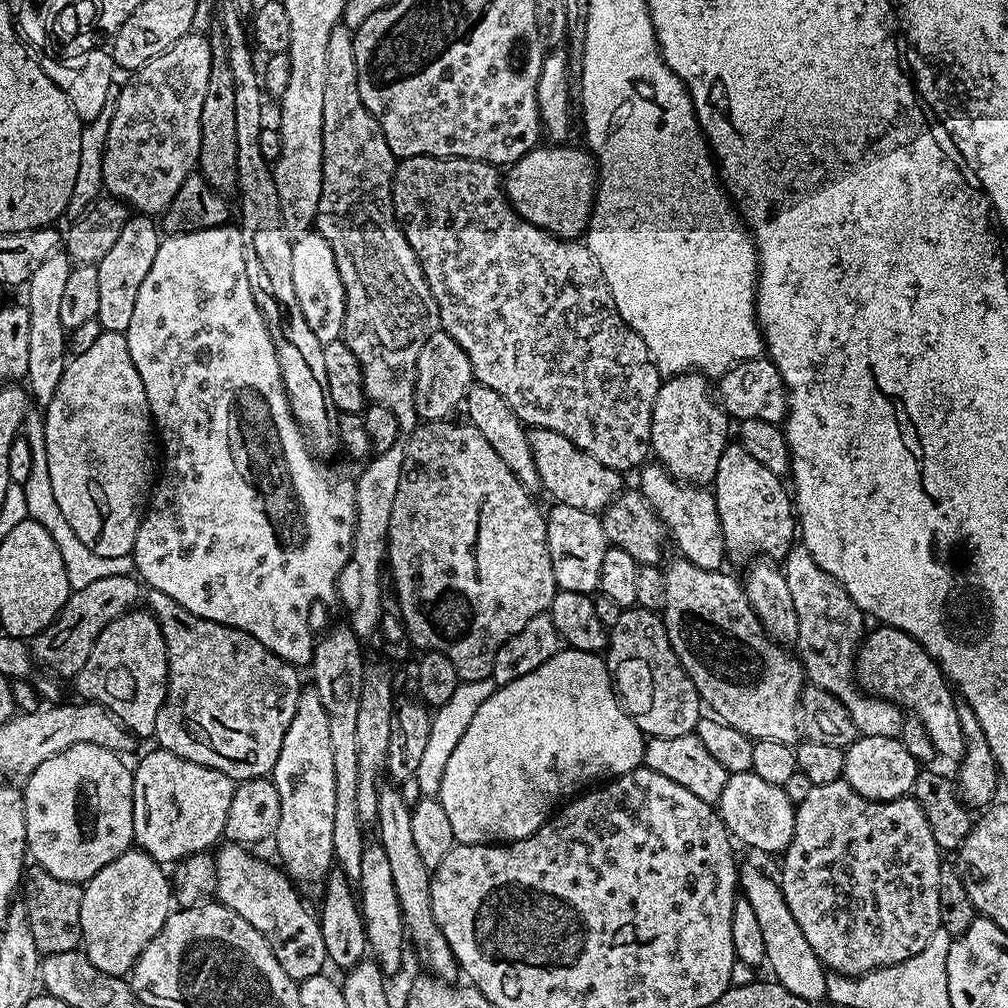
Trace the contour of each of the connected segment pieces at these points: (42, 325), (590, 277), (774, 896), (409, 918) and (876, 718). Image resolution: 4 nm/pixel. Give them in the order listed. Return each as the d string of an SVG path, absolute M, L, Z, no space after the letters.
M57 250L50 254L50 258L45 258L38 265L38 270L34 270L34 274L30 274L26 285L26 291L28 291L26 307L30 314L30 346L28 347L24 380L31 399L35 403L37 400L40 403L37 405L41 409L50 406L50 402L54 398L54 390L60 388L64 365L70 356L69 337L62 326L61 299L73 267L73 262L68 253Z
M409 156L401 159L392 179L392 212L396 215L396 223L404 231L406 242L410 242L422 266L422 274L430 286L430 294L434 294L434 302L440 315L440 328L450 334L450 338L454 338L454 342L458 342L462 350L466 350L475 383L490 386L490 390L502 394L510 410L518 414L525 426L554 430L554 434L566 434L566 438L570 438L576 448L590 454L590 458L598 458L602 466L612 468L615 472L624 474L627 473L627 468L639 469L650 456L652 411L662 377L648 353L646 342L642 342L638 333L618 314L616 303L610 294L610 286L602 274L602 266L598 266L587 243L579 239L562 240L559 236L551 236L546 230L526 222L513 210L508 195L504 192L501 169L497 165L487 164L485 160L442 156Z
M748 864L739 869L738 888L750 906L754 906L754 915L758 917L766 945L766 964L772 967L771 975L775 983L786 986L786 990L790 990L790 994L798 994L798 998L823 1001L828 994L829 973L818 954L814 954L810 942L806 942L794 914L790 914L790 906L786 906L786 898L779 883L773 877L771 880L762 869Z
M381 787L378 794L378 814L374 828L380 831L378 842L386 850L386 858L390 861L390 871L394 877L394 886L398 890L398 902L402 906L405 929L410 933L411 939L413 936L418 943L424 944L424 960L428 963L427 971L445 982L452 982L457 979L458 965L446 938L434 922L432 877L426 862L422 862L422 858L418 854L417 844L414 843L411 817L411 807L403 801L399 787Z
M804 547L789 548L782 567L786 583L790 585L790 595L794 597L794 611L798 614L798 638L794 648L800 651L798 659L805 677L822 690L834 694L834 698L846 706L860 736L899 737L906 717L900 705L865 692L854 679L854 661L866 632L866 617L860 607L833 576L826 574L826 570L810 558Z

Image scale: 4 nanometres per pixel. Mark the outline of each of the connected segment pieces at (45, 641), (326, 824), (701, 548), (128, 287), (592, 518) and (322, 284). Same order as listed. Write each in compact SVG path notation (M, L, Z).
M135 575L111 576L98 578L98 582L90 582L90 586L75 589L68 601L62 606L60 613L36 636L31 637L31 653L37 665L45 664L52 672L60 676L74 678L86 666L86 658L90 658L90 650L94 650L94 642L98 642L98 634L114 622L123 612L133 611L140 600L142 584Z
M303 689L286 738L282 738L278 762L274 762L270 773L281 807L274 835L276 852L288 879L300 890L307 884L323 885L334 867L335 773L334 746L330 746L330 724L325 707L315 689Z
M648 462L639 469L640 491L658 514L667 535L676 543L676 548L683 559L694 562L702 570L721 571L726 564L722 526L718 518L716 497L707 487L685 484L676 480L659 462Z
M143 214L129 215L126 226L122 226L122 235L115 240L113 248L106 253L106 258L102 258L102 262L96 265L98 314L95 320L103 331L127 333L130 317L134 314L134 301L138 299L138 290L154 263L154 254L158 254L161 239L161 229L153 217Z
M553 503L552 509L547 509L548 521L548 545L550 546L550 566L554 566L554 578L557 589L561 592L574 590L575 592L595 593L600 587L598 577L602 575L602 558L610 547L606 534L602 530L602 522L599 515L586 510L578 510L578 506L566 506Z
M315 230L297 235L292 240L290 263L298 306L302 306L302 315L310 325L310 330L314 330L318 342L326 345L341 339L346 318L346 290L342 286L342 274L338 274L338 262L334 262L334 250L330 250L330 242L326 242L326 238L322 238Z

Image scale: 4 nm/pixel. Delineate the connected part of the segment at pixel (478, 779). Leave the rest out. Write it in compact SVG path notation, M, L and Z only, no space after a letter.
M568 648L550 658L550 662L538 666L538 670L526 674L526 678L518 678L509 684L499 685L493 696L482 702L482 707L478 709L478 714L474 714L466 734L462 734L454 754L450 754L450 762L446 762L446 774L442 774L438 799L442 810L446 810L446 818L450 818L450 830L454 830L456 844L511 844L514 840L530 838L530 834L537 832L565 801L585 791L589 786L597 782L607 782L641 767L644 763L645 743L644 733L620 704L620 697L616 694L607 663L597 653Z

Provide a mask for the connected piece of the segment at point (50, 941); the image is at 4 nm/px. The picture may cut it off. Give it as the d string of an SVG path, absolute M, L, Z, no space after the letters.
M32 866L23 873L22 899L30 930L34 933L34 946L38 946L45 957L81 947L83 893L83 887L77 881L54 878L54 874L42 867Z

